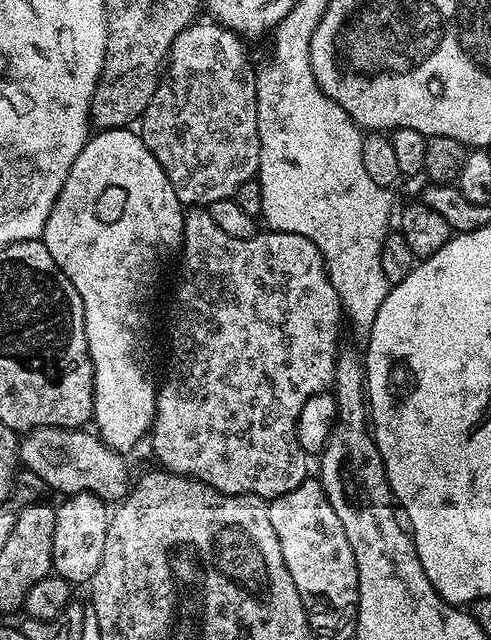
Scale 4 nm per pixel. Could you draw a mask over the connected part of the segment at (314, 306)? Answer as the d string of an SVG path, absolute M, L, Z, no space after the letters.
M195 207L183 218L183 243L179 261L179 290L171 305L171 326L167 329L167 345L171 348L171 366L167 378L161 381L155 395L155 417L151 421L149 442L155 457L162 468L169 473L180 473L183 477L193 477L204 481L222 493L251 493L254 497L274 499L293 491L308 480L308 454L303 452L297 439L297 419L305 399L318 393L328 392L335 384L335 365L339 358L339 324L344 324L343 304L327 275L321 251L305 235L276 233L274 231L256 232L249 239L233 239L225 235L217 223L213 223L210 212L203 207Z

